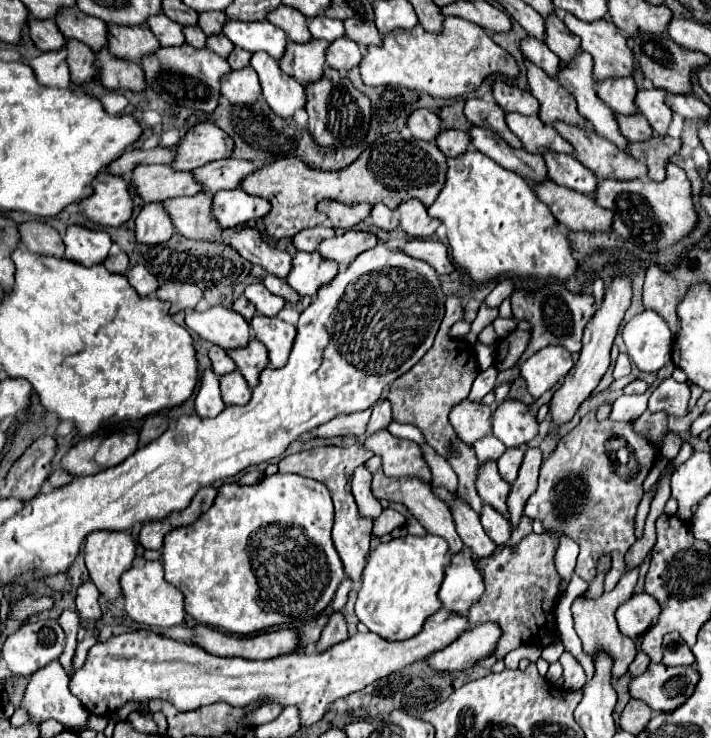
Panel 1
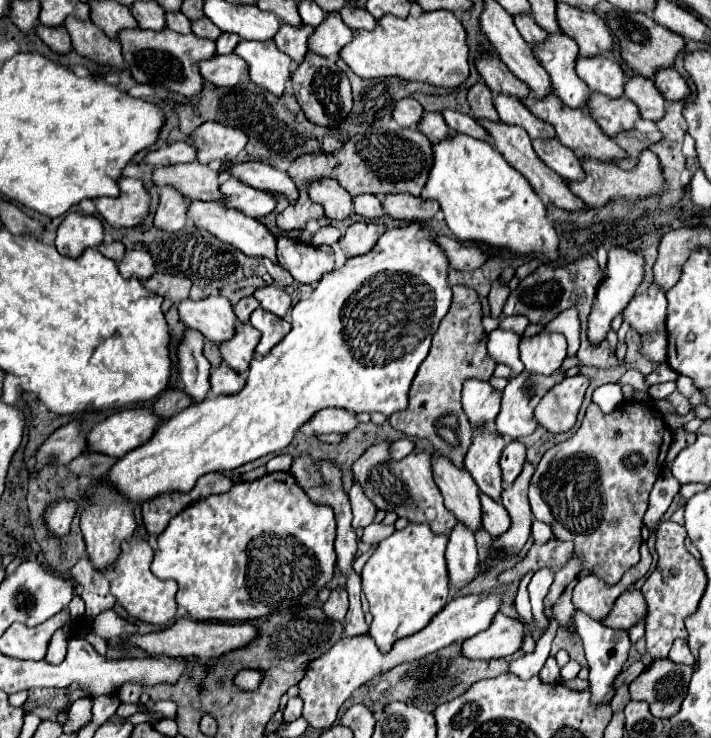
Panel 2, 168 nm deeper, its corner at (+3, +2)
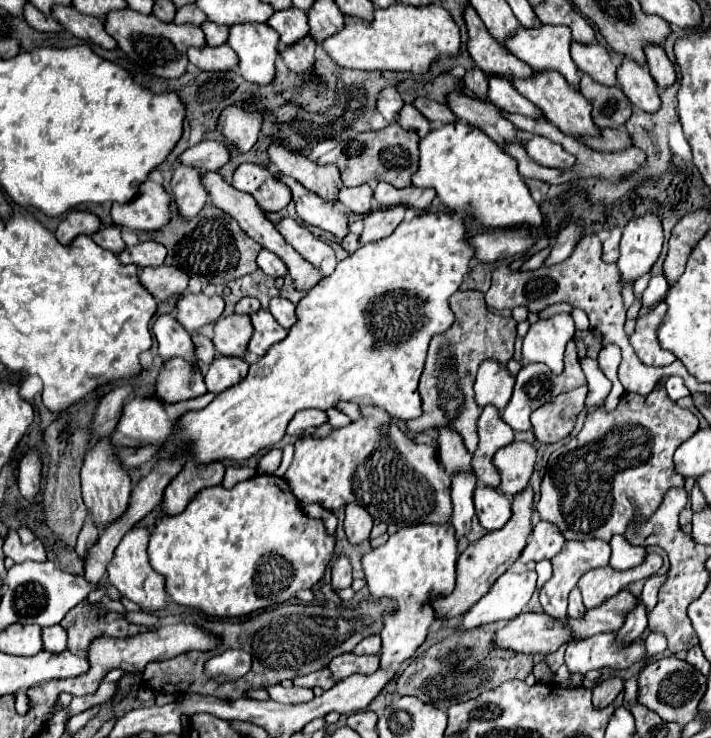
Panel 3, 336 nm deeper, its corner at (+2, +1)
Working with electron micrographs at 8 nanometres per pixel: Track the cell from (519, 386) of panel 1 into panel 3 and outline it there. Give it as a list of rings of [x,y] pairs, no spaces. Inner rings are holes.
[[[576,330],[573,340],[577,341],[580,338],[583,343],[587,346],[587,354],[586,356],[591,359],[597,359],[599,352],[602,349],[599,341],[593,337],[593,335],[589,330],[586,331],[578,331]]]

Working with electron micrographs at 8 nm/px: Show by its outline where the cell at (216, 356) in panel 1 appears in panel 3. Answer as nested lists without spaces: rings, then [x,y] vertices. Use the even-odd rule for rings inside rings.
[[[194,333],[194,335],[192,335],[192,341],[194,341],[194,345],[196,345],[196,357],[198,357],[200,365],[208,367],[208,365],[216,359],[216,351],[214,351],[212,341],[210,341],[208,337],[200,335],[200,333]]]

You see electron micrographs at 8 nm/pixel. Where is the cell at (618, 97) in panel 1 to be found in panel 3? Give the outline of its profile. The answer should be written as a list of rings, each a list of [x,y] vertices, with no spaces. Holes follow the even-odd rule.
[[[576,41],[572,43],[570,49],[572,61],[576,63],[576,67],[592,77],[594,81],[598,81],[600,85],[616,85],[616,65],[612,63],[608,51],[600,45],[578,45]]]

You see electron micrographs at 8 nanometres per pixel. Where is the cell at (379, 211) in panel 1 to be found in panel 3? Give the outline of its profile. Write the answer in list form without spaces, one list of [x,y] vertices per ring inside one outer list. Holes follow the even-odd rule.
[[[358,185],[358,187],[342,187],[340,189],[340,195],[338,195],[338,201],[342,201],[352,213],[358,213],[358,215],[364,215],[372,209],[372,197],[374,197],[374,191],[370,185]]]

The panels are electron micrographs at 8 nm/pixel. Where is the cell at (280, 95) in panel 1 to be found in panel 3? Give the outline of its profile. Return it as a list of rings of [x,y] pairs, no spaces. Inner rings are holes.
[[[234,25],[230,27],[228,45],[238,53],[240,75],[258,85],[270,85],[276,77],[274,61],[280,37],[270,25]]]

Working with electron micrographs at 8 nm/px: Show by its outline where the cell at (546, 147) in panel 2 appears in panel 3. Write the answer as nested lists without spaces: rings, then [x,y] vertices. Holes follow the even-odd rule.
[[[532,135],[530,141],[526,143],[528,155],[544,165],[544,167],[554,167],[554,169],[572,169],[576,163],[576,157],[566,153],[562,145],[542,137],[542,135]]]

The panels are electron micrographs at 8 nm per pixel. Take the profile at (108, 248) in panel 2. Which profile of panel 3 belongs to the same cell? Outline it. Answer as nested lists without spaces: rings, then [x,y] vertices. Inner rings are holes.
[[[106,227],[106,229],[100,229],[98,233],[94,233],[92,241],[96,241],[102,249],[108,249],[112,253],[122,253],[124,251],[124,243],[120,239],[120,229],[118,227]]]

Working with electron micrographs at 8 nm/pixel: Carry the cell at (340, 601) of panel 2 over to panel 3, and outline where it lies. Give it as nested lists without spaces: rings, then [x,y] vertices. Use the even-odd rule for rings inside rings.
[[[340,557],[332,565],[332,589],[334,591],[342,591],[342,589],[348,589],[350,585],[352,585],[352,567],[350,567],[350,561],[346,557]]]

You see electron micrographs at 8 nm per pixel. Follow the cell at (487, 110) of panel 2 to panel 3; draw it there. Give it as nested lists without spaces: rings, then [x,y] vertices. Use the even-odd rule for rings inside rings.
[[[470,69],[464,75],[464,85],[478,97],[486,99],[488,97],[488,77],[480,69]]]

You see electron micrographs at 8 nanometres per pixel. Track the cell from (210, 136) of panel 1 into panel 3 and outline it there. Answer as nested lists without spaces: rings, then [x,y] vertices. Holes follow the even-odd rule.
[[[226,107],[218,119],[218,129],[222,131],[224,139],[240,153],[248,153],[252,145],[258,141],[260,125],[260,113],[246,113],[238,107]]]

